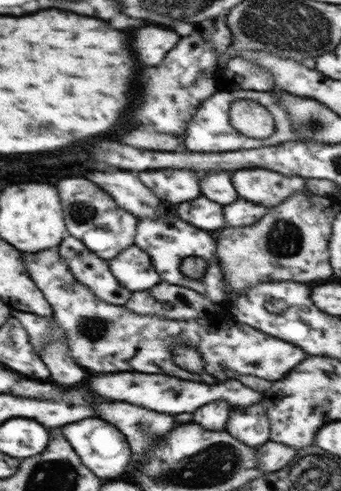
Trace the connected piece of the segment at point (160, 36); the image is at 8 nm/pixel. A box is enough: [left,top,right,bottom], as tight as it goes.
[133,26,180,66]

